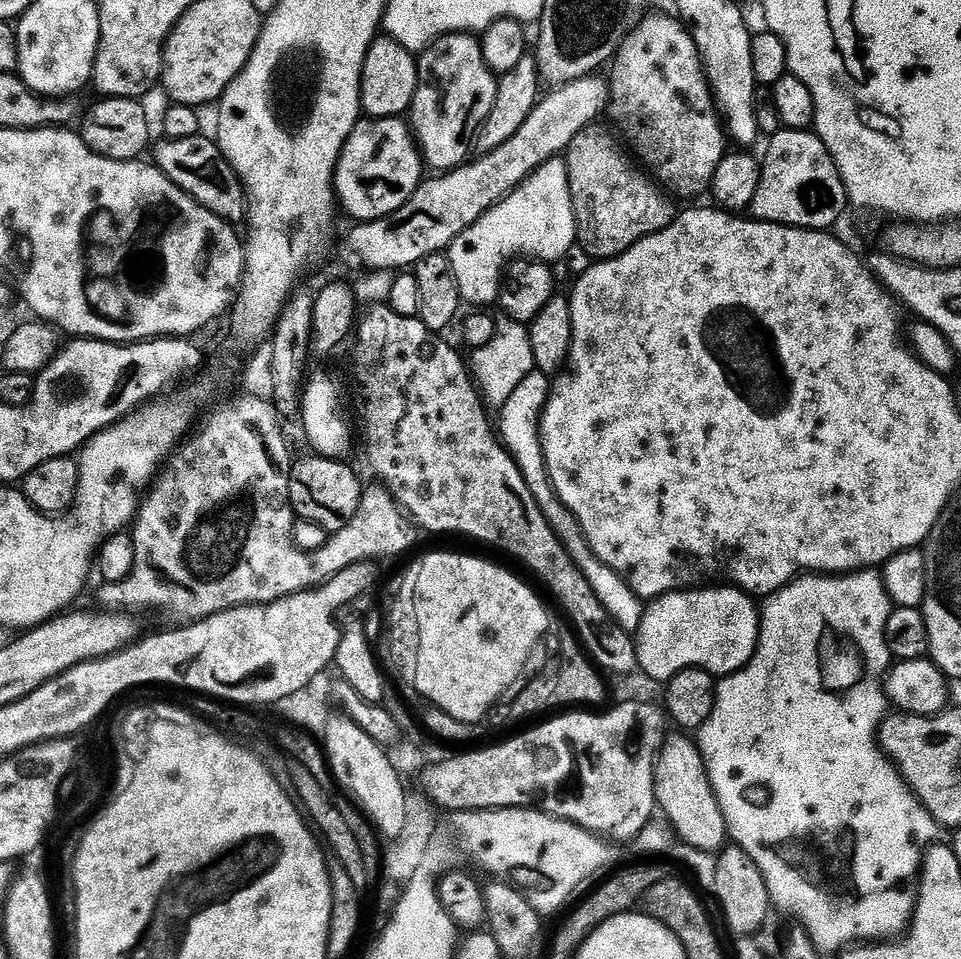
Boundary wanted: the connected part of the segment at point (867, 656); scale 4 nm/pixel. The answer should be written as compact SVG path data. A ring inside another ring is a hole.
M856 570L851 574L804 574L784 585L765 604L768 605L765 608L763 605L760 612L760 642L756 645L752 661L717 683L714 710L708 721L698 729L698 747L724 820L728 823L731 839L743 852L750 854L750 858L764 876L768 892L776 892L776 900L780 900L780 904L788 904L788 900L812 900L814 910L802 910L799 913L810 912L810 918L802 921L804 928L812 924L811 930L807 932L832 932L828 924L836 924L836 920L848 920L848 928L844 928L844 932L849 932L853 937L857 935L860 924L873 924L876 928L889 928L890 931L896 932L911 921L914 909L908 902L892 902L892 882L886 884L886 868L888 874L898 874L900 880L914 868L914 864L922 864L916 857L916 852L925 852L929 846L937 843L938 825L926 810L926 806L912 793L911 786L900 775L899 768L884 755L884 749L880 747L878 739L880 725L890 712L885 680L894 660L888 653L884 637L886 622L894 605L888 591L884 589L883 575L876 570ZM816 886L822 888L822 892L816 892Z

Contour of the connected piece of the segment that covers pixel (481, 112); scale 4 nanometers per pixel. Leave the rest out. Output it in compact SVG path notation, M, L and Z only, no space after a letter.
M453 34L442 36L435 41L434 52L437 56L432 60L432 84L440 91L440 116L416 116L410 120L414 129L415 139L422 149L422 160L436 174L447 174L453 169L469 163L468 143L486 122L490 110L494 110L494 102L498 91L497 73L491 72L486 66L486 58L482 54L480 40L472 34Z

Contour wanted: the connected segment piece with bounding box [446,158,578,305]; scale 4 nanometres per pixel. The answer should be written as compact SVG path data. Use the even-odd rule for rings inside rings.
M563 159L548 160L537 172L474 222L446 250L460 283L465 305L493 304L500 299L500 281L513 260L535 258L545 262L560 260L577 243L576 210Z

